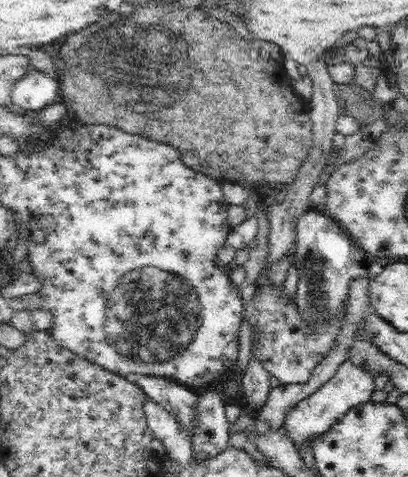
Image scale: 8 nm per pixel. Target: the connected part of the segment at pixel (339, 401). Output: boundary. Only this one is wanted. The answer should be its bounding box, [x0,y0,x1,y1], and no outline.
[282,363,374,453]

